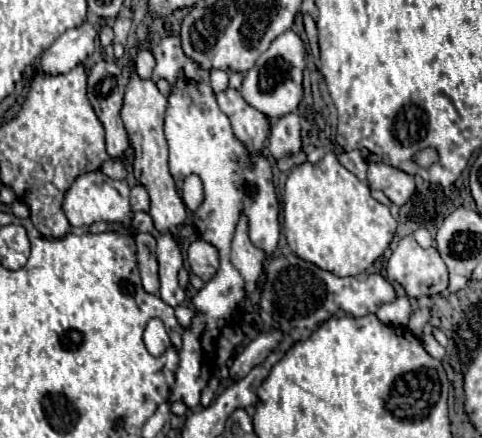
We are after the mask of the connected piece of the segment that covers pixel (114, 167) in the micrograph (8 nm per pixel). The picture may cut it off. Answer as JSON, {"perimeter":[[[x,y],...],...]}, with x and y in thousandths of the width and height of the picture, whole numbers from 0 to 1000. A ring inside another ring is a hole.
{"perimeter":[[[222,363],[214,377],[210,377],[210,390],[230,404],[230,409],[259,409],[259,381],[251,368],[234,368],[234,363]]]}

